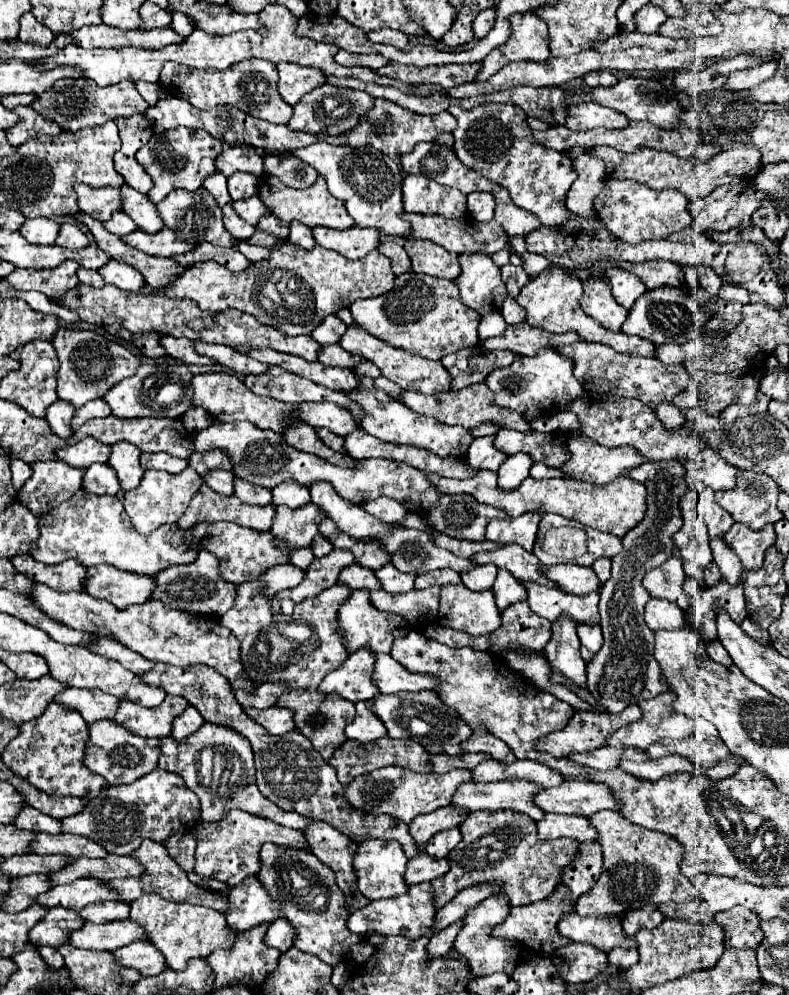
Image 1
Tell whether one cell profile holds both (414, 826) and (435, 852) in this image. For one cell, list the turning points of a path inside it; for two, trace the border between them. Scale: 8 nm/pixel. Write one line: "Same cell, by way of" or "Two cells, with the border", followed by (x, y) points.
Two cells, with the border (423, 847), (427, 844), (427, 841), (429, 841), (429, 839), (433, 838), (433, 835), (436, 835), (441, 831), (451, 829), (451, 827), (459, 826)

